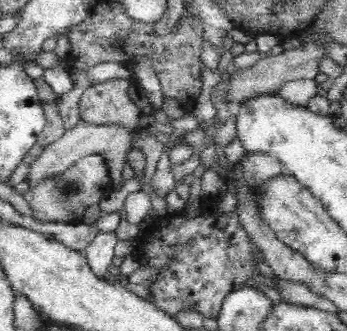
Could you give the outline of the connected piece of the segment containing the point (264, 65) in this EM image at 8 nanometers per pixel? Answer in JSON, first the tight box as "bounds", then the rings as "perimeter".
{"bounds":[223,34,325,105],"perimeter":[[[303,34],[300,37],[302,37],[303,42],[299,48],[283,51],[278,55],[262,55],[253,66],[228,70],[227,81],[225,82],[227,85],[223,90],[223,100],[240,105],[252,100],[252,98],[258,98],[258,96],[276,96],[276,94],[279,94],[279,88],[282,88],[283,84],[291,80],[314,79],[319,73],[318,66],[322,57],[325,56],[325,52],[320,45],[310,43]]]}

